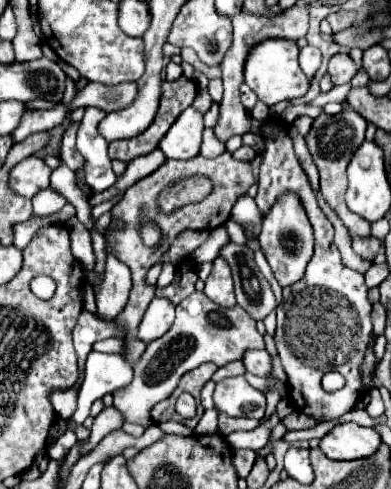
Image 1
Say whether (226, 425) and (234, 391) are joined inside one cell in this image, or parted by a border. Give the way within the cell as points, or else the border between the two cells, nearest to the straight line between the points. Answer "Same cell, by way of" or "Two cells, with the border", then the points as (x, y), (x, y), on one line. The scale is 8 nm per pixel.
Two cells, with the border (219, 412), (226, 413), (226, 415), (229, 415), (230, 417), (254, 418), (255, 420), (262, 421)

